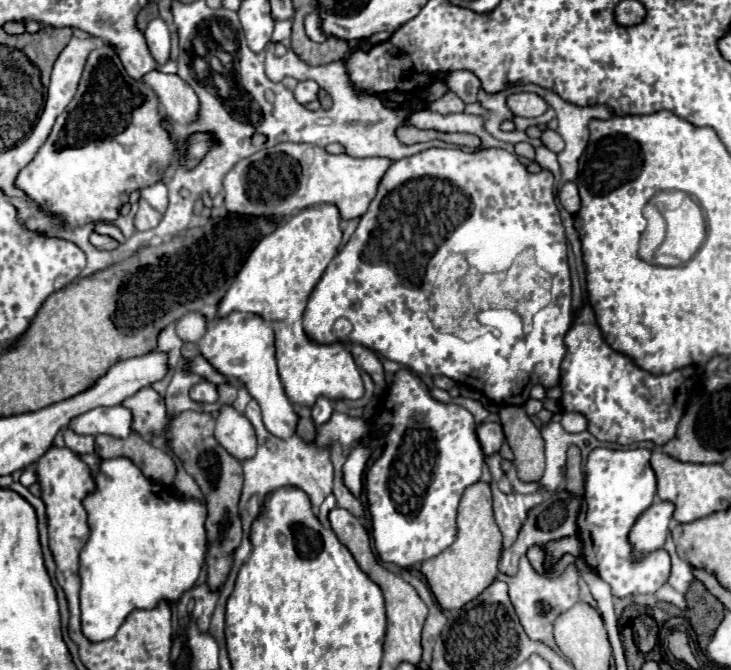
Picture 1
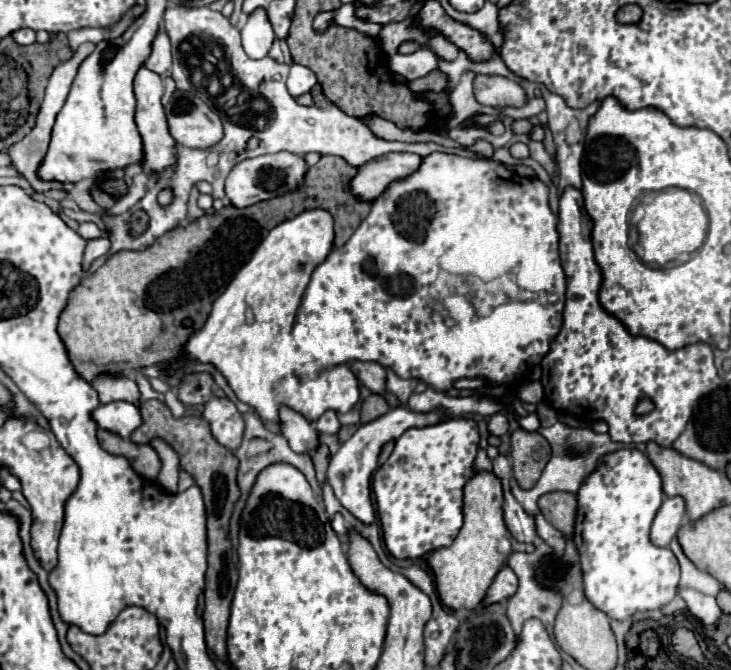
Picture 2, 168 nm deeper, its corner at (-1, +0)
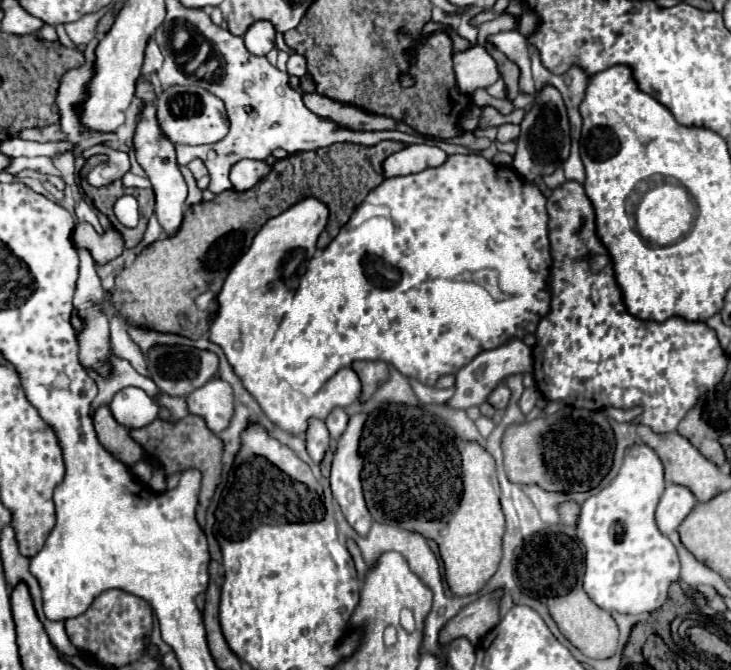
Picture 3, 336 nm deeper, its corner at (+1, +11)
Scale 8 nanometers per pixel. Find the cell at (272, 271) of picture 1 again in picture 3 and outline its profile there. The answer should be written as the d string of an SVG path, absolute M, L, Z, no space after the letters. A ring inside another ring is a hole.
M307 197L285 213L269 219L255 235L249 251L227 275L217 297L219 311L209 329L209 339L223 347L229 363L241 377L245 389L257 399L265 417L289 435L305 433L309 419L327 419L335 407L355 403L361 393L361 381L351 367L341 369L313 397L305 397L299 391L289 389L287 381L277 375L279 325L293 307L293 300L287 299L297 293L299 279L305 273L307 261L315 253L315 243L327 223L327 217L327 207L319 199ZM269 283L275 283L275 287L269 289Z

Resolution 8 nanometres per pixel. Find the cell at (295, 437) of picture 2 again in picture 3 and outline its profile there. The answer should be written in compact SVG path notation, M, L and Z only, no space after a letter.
M315 419L315 421L311 421L305 435L307 435L307 451L309 451L311 459L319 465L329 449L329 431L323 421Z

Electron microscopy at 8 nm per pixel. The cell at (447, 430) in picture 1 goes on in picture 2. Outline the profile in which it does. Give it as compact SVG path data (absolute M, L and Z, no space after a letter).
M451 416L423 428L409 428L395 440L395 450L373 476L373 494L383 528L383 542L395 558L421 558L433 550L447 548L463 526L463 486L475 476L475 456L479 450L479 432L473 418Z

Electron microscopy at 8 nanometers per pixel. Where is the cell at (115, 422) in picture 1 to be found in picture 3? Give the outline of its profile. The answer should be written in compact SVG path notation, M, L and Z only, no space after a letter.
M127 387L109 403L113 417L127 429L141 429L159 417L159 405L143 389Z

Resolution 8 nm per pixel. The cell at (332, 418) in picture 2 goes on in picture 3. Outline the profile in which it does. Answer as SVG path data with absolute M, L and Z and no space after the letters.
M333 409L333 411L329 413L329 417L325 419L325 425L327 425L327 429L329 429L329 433L331 433L331 437L333 437L335 441L337 441L337 439L341 437L341 433L345 431L347 421L349 421L349 415L345 413L345 409Z

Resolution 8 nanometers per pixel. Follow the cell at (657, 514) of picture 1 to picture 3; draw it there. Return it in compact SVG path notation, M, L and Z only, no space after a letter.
M667 485L659 507L657 507L657 527L663 535L671 535L689 511L697 505L697 497L683 485Z

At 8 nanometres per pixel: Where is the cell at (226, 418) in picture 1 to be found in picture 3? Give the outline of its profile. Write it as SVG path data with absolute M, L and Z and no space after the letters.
M215 377L207 385L187 395L187 411L205 421L205 425L219 433L223 431L233 415L233 389L223 379Z

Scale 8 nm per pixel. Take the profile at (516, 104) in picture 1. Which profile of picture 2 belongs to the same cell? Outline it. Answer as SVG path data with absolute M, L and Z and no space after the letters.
M475 76L475 98L483 106L493 108L521 108L527 104L525 90L501 76Z

